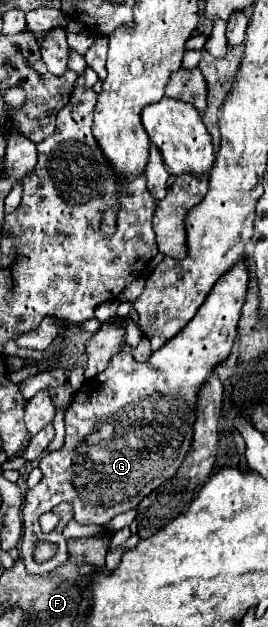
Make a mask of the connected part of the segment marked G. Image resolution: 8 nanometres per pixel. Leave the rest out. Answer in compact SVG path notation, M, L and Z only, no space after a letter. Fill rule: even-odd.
M239 260L209 292L205 304L197 310L195 318L163 348L155 350L147 362L133 360L131 354L121 352L117 354L109 368L95 376L95 380L87 380L83 390L79 388L75 394L73 404L65 412L65 446L59 452L45 454L39 460L39 468L43 470L41 482L27 490L25 508L23 508L23 538L21 538L21 558L31 574L51 572L53 568L61 566L67 558L67 542L63 536L45 536L39 526L39 516L49 512L53 506L61 502L73 504L73 514L79 524L95 524L103 526L111 522L117 514L135 508L145 496L157 490L165 480L173 478L177 468L181 466L183 458L191 450L193 440L193 422L195 422L195 408L197 408L197 392L207 380L207 376L229 356L233 348L233 340L237 334L237 322L241 316L241 308L245 302L245 292L249 284L247 264ZM39 542L51 542L57 546L57 552L47 562L35 560L35 546Z

